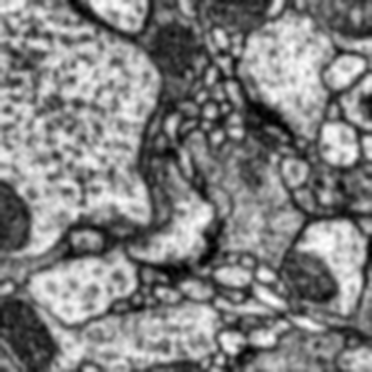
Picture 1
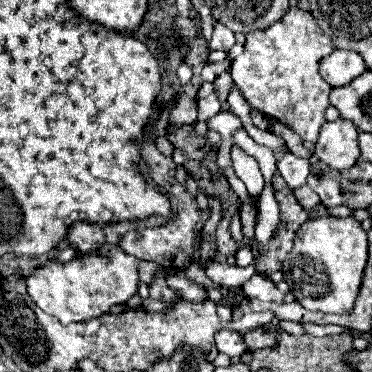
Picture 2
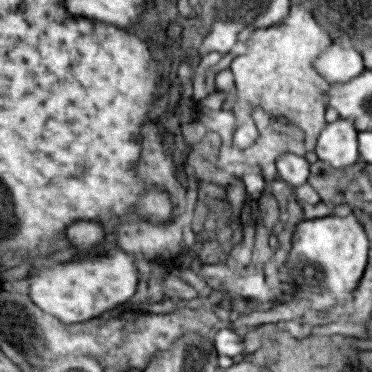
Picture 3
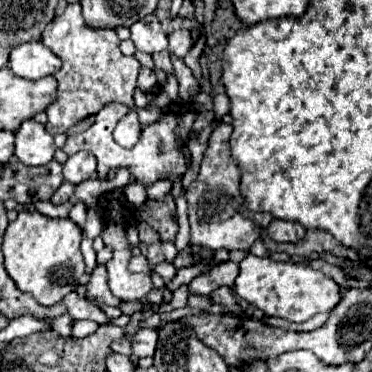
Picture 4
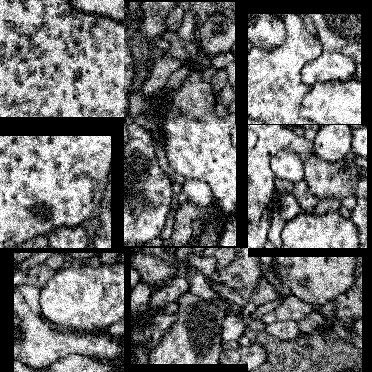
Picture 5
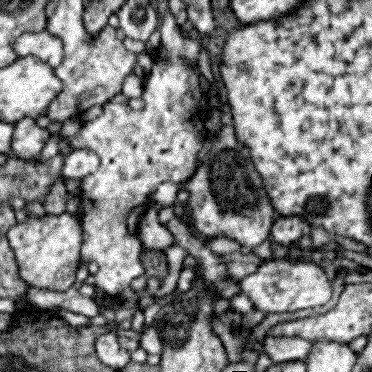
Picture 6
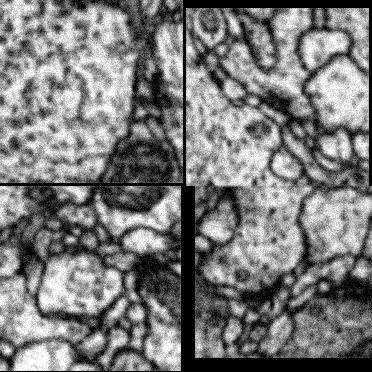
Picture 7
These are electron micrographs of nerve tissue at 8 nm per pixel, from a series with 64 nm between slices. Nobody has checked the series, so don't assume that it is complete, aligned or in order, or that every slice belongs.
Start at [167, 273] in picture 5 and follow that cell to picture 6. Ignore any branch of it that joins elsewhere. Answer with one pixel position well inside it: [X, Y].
[237, 271]

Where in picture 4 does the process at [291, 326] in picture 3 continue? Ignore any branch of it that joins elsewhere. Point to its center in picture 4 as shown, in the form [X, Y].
[63, 326]

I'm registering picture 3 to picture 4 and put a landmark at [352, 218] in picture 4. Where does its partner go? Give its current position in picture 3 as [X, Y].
[19, 218]

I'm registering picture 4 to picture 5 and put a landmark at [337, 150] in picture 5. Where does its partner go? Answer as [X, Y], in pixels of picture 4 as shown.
[29, 153]

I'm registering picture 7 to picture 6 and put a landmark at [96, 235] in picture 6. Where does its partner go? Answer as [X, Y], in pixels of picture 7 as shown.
[282, 216]

